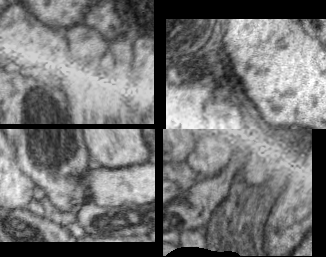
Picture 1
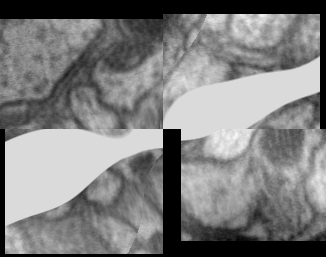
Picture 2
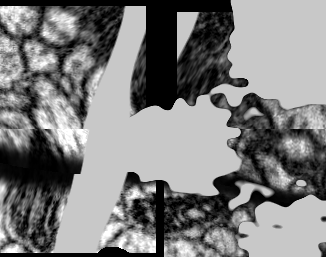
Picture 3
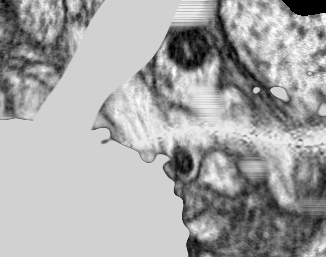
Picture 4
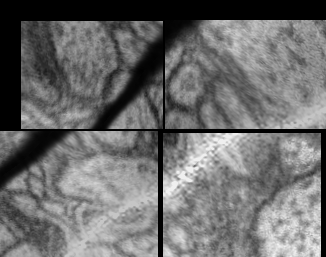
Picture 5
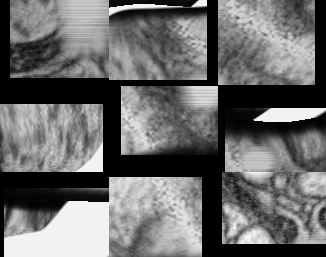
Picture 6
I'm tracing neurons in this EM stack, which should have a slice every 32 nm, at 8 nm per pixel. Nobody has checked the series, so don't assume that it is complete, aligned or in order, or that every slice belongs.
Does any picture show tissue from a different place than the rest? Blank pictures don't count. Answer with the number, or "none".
none

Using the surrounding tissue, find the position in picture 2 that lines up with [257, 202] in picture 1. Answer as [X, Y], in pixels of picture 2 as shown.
[41, 232]

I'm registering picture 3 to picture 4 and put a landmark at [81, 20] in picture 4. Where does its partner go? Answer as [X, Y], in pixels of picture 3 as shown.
[50, 74]

